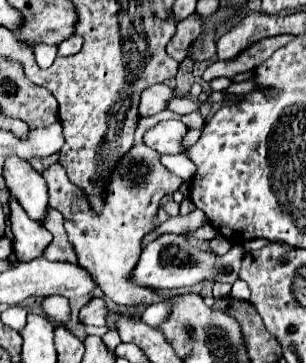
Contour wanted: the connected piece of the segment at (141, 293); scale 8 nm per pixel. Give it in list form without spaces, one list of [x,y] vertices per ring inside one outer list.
[[[164,110],[164,112],[158,112],[154,116],[138,118],[136,134],[134,134],[134,146],[128,150],[126,156],[120,158],[120,162],[116,164],[116,168],[108,176],[100,212],[96,212],[92,208],[88,194],[80,186],[76,186],[68,180],[66,172],[62,170],[62,166],[58,162],[44,168],[44,172],[42,172],[42,176],[48,184],[48,194],[50,194],[48,204],[64,216],[64,228],[68,234],[68,242],[74,246],[74,252],[78,256],[78,264],[82,264],[84,268],[90,268],[90,272],[94,272],[94,280],[98,280],[98,286],[102,288],[104,296],[110,298],[112,302],[116,302],[118,306],[136,306],[142,302],[154,304],[154,302],[164,300],[164,298],[158,298],[158,294],[154,290],[128,284],[126,276],[130,276],[130,272],[134,270],[134,264],[140,258],[140,252],[142,252],[140,240],[144,238],[144,234],[148,234],[152,220],[154,220],[154,212],[158,212],[158,208],[160,208],[160,200],[164,196],[172,196],[178,190],[178,186],[184,182],[182,178],[172,174],[160,162],[160,156],[162,156],[160,152],[154,152],[152,148],[148,148],[142,142],[146,128],[154,126],[160,120],[168,120],[168,118],[196,120],[196,128],[204,126],[204,118],[202,118],[200,110],[194,110],[194,112],[184,114],[184,116],[174,114],[170,110]]]

